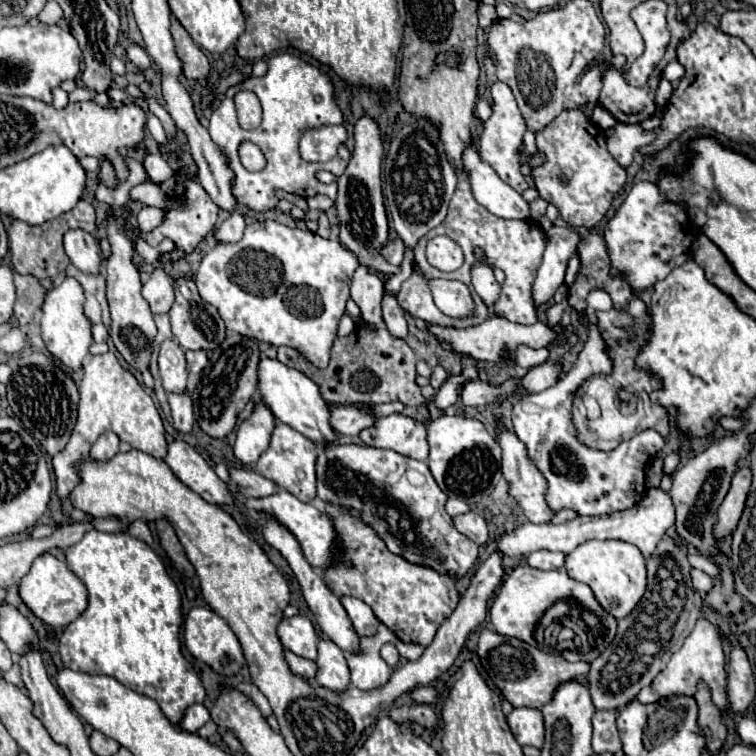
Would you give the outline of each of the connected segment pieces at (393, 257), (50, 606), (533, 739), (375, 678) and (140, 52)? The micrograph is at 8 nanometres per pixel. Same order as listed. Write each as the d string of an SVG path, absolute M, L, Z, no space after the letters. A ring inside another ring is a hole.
M397 238L397 240L389 242L389 246L387 246L387 248L383 248L381 252L383 252L383 256L385 256L385 258L387 258L391 264L395 264L395 266L401 266L401 262L403 262L403 252L405 252L405 246L403 246L401 238Z
M41 554L33 562L29 574L19 584L19 594L21 594L23 602L35 612L35 616L53 628L69 626L87 608L85 584L67 568L65 562L57 560L51 554Z
M515 708L507 716L507 724L521 746L541 748L545 739L543 715L535 708Z
M379 626L377 636L373 638L361 638L361 654L349 654L347 664L351 672L351 684L359 690L375 690L379 686L387 684L387 678L391 676L391 668L385 664L385 660L379 656L379 648L387 642L397 642L397 636L387 628Z
M131 44L131 46L127 48L127 54L129 54L131 62L133 62L137 68L141 68L141 70L147 70L147 68L149 68L149 56L147 56L147 52L145 52L141 46Z

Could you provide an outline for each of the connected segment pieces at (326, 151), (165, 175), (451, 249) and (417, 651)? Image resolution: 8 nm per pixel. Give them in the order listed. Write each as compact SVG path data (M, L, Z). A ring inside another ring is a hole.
M345 126L307 128L301 134L299 152L307 162L327 162L337 154L337 146L347 140Z
M147 153L143 161L144 168L151 179L157 185L167 182L173 176L171 166L165 162L165 159L160 153Z
M447 236L433 238L427 244L427 260L435 268L459 268L459 244Z
M397 642L397 650L399 650L399 656L403 658L403 660L407 660L407 662L415 662L415 660L419 660L421 658L421 654L423 654L423 646L419 646L419 644L407 644L407 642Z

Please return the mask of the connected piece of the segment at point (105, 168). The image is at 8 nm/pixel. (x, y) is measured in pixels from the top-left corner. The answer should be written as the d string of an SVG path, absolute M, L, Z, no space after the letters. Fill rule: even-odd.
M107 158L101 160L101 168L99 168L99 182L107 188L117 188L117 176L115 176L115 168L111 162L107 162Z

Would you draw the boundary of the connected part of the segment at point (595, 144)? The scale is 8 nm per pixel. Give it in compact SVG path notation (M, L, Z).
M563 110L549 126L545 126L543 130L535 132L537 136L537 152L545 156L545 162L539 166L531 166L531 176L535 180L537 192L543 200L547 200L549 204L553 204L561 218L573 226L573 228L593 228L597 226L603 216L607 214L613 196L621 190L621 186L625 184L625 168L619 166L615 162L615 158L607 152L607 138L605 132L599 130L581 110Z

